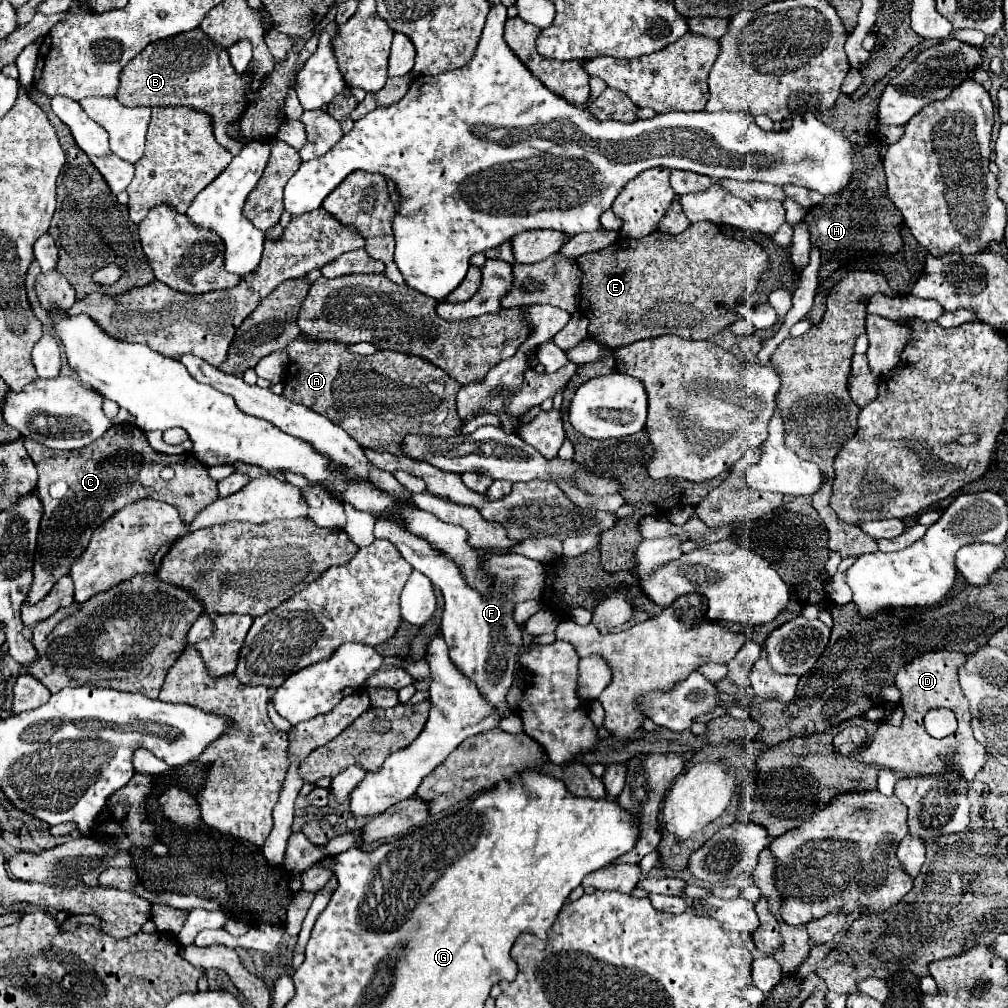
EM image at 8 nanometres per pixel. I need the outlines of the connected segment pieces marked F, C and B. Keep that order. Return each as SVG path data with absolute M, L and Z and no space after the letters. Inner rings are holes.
M386 513L384 517L376 517L376 527L374 527L374 535L378 539L388 539L392 541L402 557L420 573L424 573L434 585L440 587L442 595L444 595L444 615L442 615L442 637L450 647L450 659L452 663L472 681L476 681L478 689L482 691L482 695L492 703L498 705L502 709L502 715L510 715L510 709L506 705L506 693L514 681L516 669L518 669L518 651L522 645L522 627L514 621L514 607L522 601L530 601L530 599L540 599L542 591L544 591L544 581L546 581L546 569L540 561L528 559L524 555L518 553L506 553L506 555L496 555L496 553L486 553L482 555L482 565L480 569L488 575L494 575L494 583L490 587L488 593L478 593L478 589L472 589L466 579L462 579L462 569L458 565L454 565L454 561L450 557L446 557L442 551L434 549L434 545L430 545L424 537L418 537L414 533L410 533L406 529L406 525L398 519L398 515Z
M114 425L92 445L72 451L56 451L30 439L24 439L24 447L38 469L36 493L44 505L30 603L44 599L52 585L68 575L72 563L90 543L92 531L124 505L138 499L158 499L176 507L182 521L190 523L204 507L218 499L216 481L210 479L208 469L196 457L156 453L144 431L136 425ZM164 467L172 467L176 473L170 481L160 477Z
M202 29L186 31L168 39L150 43L142 53L138 53L120 75L120 87L114 95L124 107L156 107L156 105L188 105L198 107L214 117L216 139L224 149L238 155L242 143L232 141L226 135L226 125L238 119L244 111L244 91L248 87L248 77L238 75L230 65L228 51L222 45L210 41Z

